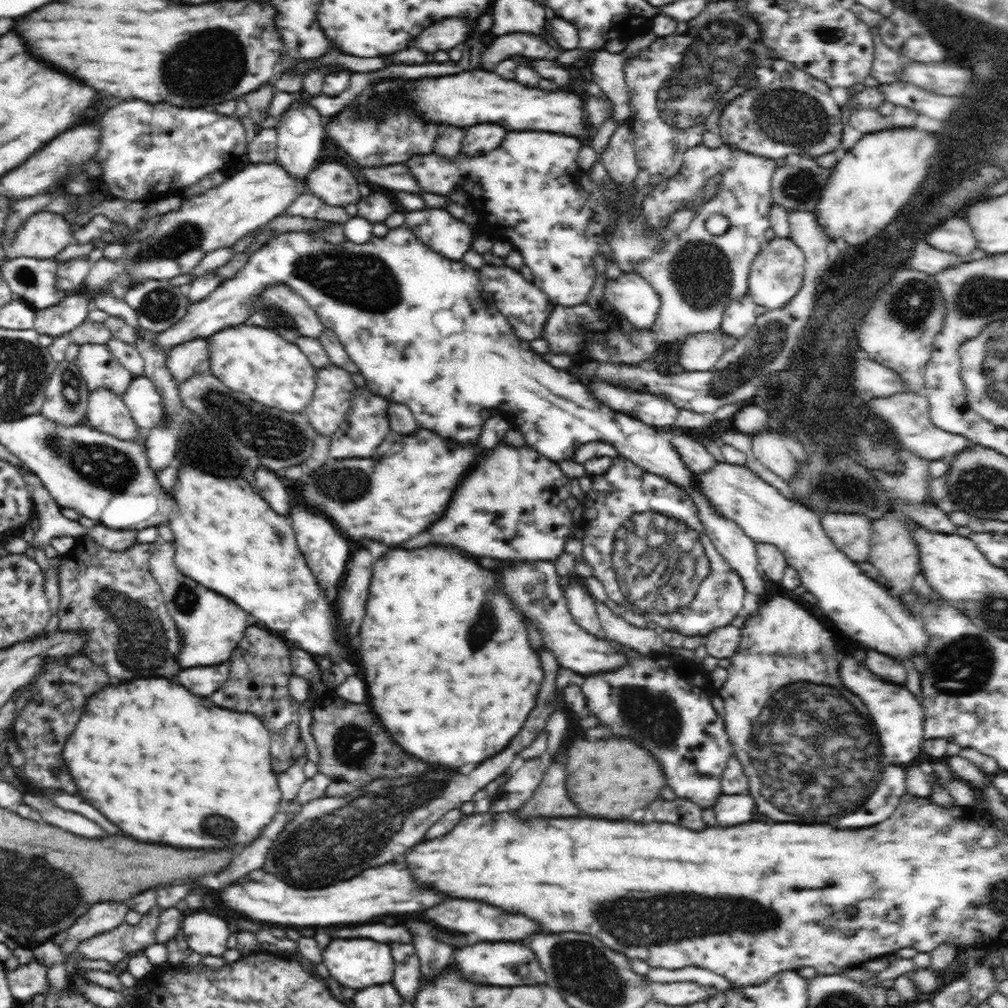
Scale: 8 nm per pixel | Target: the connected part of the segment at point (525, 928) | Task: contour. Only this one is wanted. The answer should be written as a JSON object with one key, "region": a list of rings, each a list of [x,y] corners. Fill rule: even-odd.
{"region":[[[450,900],[450,902],[442,902],[442,906],[434,906],[426,912],[422,912],[422,916],[442,928],[448,928],[452,932],[460,932],[460,934],[476,934],[478,940],[482,942],[496,942],[496,940],[522,940],[530,934],[540,932],[540,928],[536,926],[536,922],[526,920],[526,916],[518,916],[518,914],[508,914],[504,910],[498,910],[494,906],[488,906],[484,902],[474,902],[474,900]]]}

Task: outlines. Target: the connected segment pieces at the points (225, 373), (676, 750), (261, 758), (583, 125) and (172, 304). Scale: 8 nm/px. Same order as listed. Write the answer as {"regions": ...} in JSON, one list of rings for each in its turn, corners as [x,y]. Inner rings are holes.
{"regions":[[[[244,323],[216,332],[209,342],[211,374],[230,390],[244,392],[264,406],[286,412],[302,412],[310,404],[316,386],[316,368],[298,346],[286,342],[276,332]]],[[[626,645],[620,648],[630,652],[630,666],[591,673],[580,680],[588,712],[596,716],[602,726],[610,728],[612,736],[638,738],[638,742],[662,762],[666,784],[678,798],[686,798],[698,806],[716,804],[722,794],[721,779],[733,749],[724,719],[710,703],[714,690],[708,673],[694,660],[670,658],[669,652],[646,658]]],[[[166,678],[134,680],[128,684],[120,684],[120,686],[108,686],[106,690],[102,688],[100,692],[94,693],[86,701],[83,708],[84,713],[79,718],[74,732],[65,742],[62,757],[65,769],[70,772],[70,776],[74,778],[74,782],[80,790],[78,794],[88,804],[96,806],[98,812],[102,812],[106,818],[110,818],[110,822],[116,824],[122,832],[126,832],[128,836],[136,836],[136,840],[142,840],[142,842],[158,842],[158,844],[170,844],[170,846],[178,846],[178,848],[226,848],[226,846],[254,840],[277,817],[281,811],[283,798],[278,785],[278,774],[271,765],[272,735],[261,723],[260,718],[249,712],[232,711],[226,707],[218,708],[210,702],[209,697],[198,698],[198,696],[190,694],[184,686],[172,684]],[[134,750],[158,750],[158,752],[154,752],[154,756],[152,754],[140,756]]],[[[476,69],[454,76],[420,78],[418,86],[406,94],[414,110],[430,122],[442,122],[444,126],[470,128],[474,124],[499,124],[508,131],[540,130],[581,137],[588,134],[590,126],[585,114],[584,100],[574,92],[544,92],[538,87],[526,88],[516,80],[505,79],[492,71]]],[[[152,280],[126,288],[125,302],[136,312],[142,329],[158,334],[188,313],[193,302],[184,291],[164,280]]]]}

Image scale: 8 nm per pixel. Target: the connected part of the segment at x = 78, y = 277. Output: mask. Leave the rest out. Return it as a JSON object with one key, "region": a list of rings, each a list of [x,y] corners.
{"region":[[[96,254],[62,261],[56,271],[56,289],[64,295],[71,294],[73,290],[79,291],[92,269]]]}

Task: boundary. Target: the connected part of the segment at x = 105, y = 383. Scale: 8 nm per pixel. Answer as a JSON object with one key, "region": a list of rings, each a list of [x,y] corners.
{"region":[[[80,345],[75,363],[90,391],[108,389],[114,396],[122,397],[134,380],[106,345]]]}

